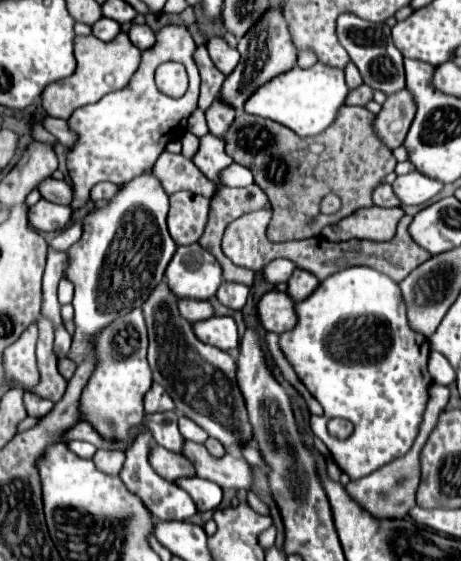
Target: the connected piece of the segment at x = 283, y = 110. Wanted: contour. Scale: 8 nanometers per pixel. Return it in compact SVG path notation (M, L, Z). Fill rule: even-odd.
M316 62L308 70L294 66L292 70L276 76L276 80L270 80L264 84L264 88L256 90L244 108L248 114L280 122L286 128L294 130L298 136L306 138L322 134L336 120L338 110L346 104L348 92L350 88L346 86L344 72L338 68L324 68L324 64Z

